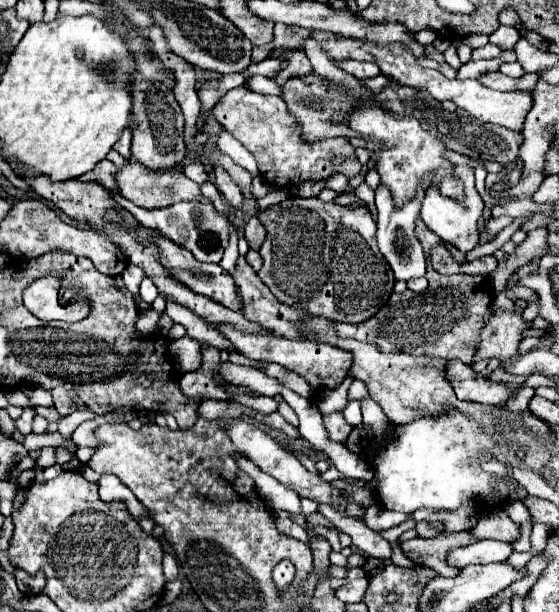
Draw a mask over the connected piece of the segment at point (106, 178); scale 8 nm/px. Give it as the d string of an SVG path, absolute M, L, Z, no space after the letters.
M106 158L106 160L100 160L100 164L96 164L96 168L92 172L88 172L82 180L86 180L86 182L100 182L108 190L116 190L116 184L114 184L116 170L118 168Z

